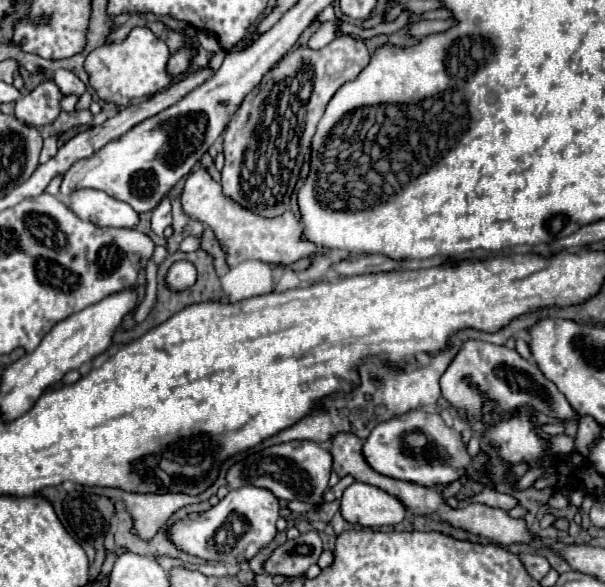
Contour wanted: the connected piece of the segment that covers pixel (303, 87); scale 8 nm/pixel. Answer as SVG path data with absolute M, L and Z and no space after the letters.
M338 34L320 50L312 50L308 44L290 50L244 98L236 116L226 126L224 194L260 216L278 216L288 210L304 156L326 104L342 84L360 74L360 68L368 60L370 52L366 44L350 34Z

